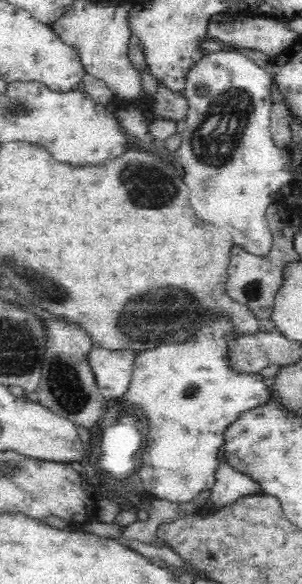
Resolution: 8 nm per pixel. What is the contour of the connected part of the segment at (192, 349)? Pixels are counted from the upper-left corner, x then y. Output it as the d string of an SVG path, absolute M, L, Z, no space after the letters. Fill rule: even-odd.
M217 317L217 319L212 319L212 321L204 325L200 333L191 337L183 343L169 343L169 345L159 345L153 349L145 349L143 351L137 352L137 357L135 357L135 363L133 363L133 371L130 379L130 384L128 390L125 392L124 396L119 399L129 405L129 407L137 407L139 411L145 411L143 415L147 417L147 425L149 429L147 430L147 443L143 443L144 454L142 455L141 469L137 473L137 477L143 481L141 483L143 493L147 493L147 496L159 499L166 499L167 501L172 501L173 503L187 503L188 501L193 501L195 497L199 497L203 491L211 490L216 482L217 467L220 465L219 457L221 455L221 449L225 443L225 431L227 427L239 419L241 413L253 409L253 407L259 407L259 405L265 405L267 401L271 398L272 391L270 387L265 385L264 377L259 373L237 373L234 369L230 368L228 364L228 343L237 335L237 331L231 324L229 324L229 319L224 317Z

